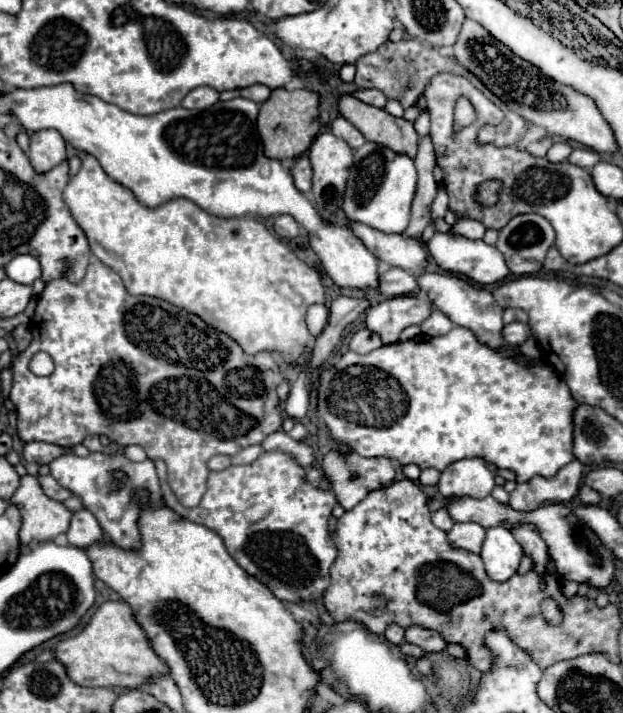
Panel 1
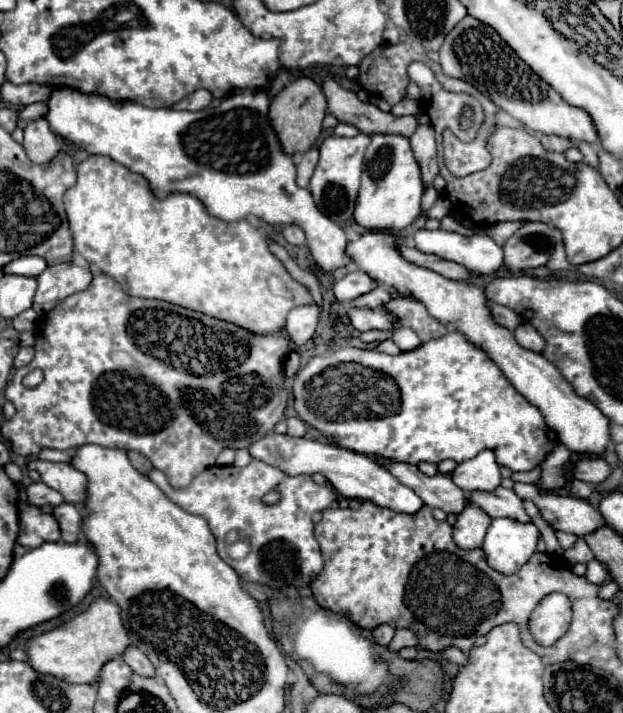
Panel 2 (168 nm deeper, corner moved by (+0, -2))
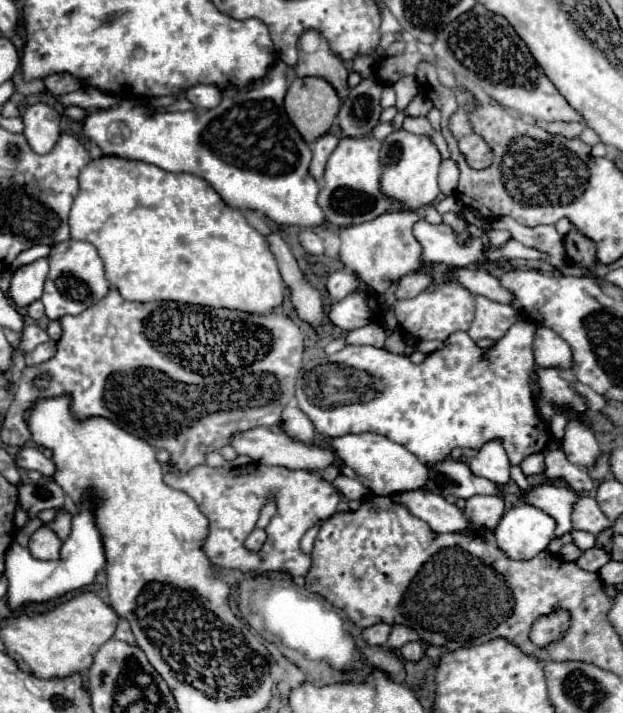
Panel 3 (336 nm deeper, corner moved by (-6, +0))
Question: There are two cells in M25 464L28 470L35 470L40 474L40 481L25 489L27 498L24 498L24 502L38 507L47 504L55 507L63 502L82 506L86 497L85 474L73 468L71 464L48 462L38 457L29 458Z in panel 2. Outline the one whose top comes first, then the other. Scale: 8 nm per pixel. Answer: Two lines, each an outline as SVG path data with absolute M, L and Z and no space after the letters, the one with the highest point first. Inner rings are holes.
M38 457L29 458L25 464L28 470L35 470L40 474L40 481L43 484L53 490L58 490L66 502L82 506L86 497L87 478L85 474L73 468L71 464L48 462Z
M42 481L30 484L29 487L25 489L24 494L27 494L27 498L24 498L24 502L38 507L47 504L55 507L66 502L64 496L62 496L58 490L49 488L49 486L43 484Z

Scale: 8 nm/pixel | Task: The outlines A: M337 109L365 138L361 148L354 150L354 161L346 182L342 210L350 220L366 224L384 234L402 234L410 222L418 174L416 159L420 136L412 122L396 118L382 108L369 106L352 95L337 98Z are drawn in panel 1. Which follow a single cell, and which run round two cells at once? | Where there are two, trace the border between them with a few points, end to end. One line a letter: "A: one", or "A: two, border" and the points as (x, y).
A: two, border (366, 141), (374, 141), (392, 149), (396, 153), (403, 153), (413, 159)

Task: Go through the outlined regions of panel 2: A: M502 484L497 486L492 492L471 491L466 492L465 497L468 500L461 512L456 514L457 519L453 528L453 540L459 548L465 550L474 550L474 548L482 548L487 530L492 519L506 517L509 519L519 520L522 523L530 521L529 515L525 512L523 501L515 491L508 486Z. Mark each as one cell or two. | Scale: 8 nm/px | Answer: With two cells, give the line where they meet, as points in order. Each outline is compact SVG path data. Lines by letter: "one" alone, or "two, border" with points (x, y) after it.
A: two, border (468, 503), (474, 503), (492, 518)

